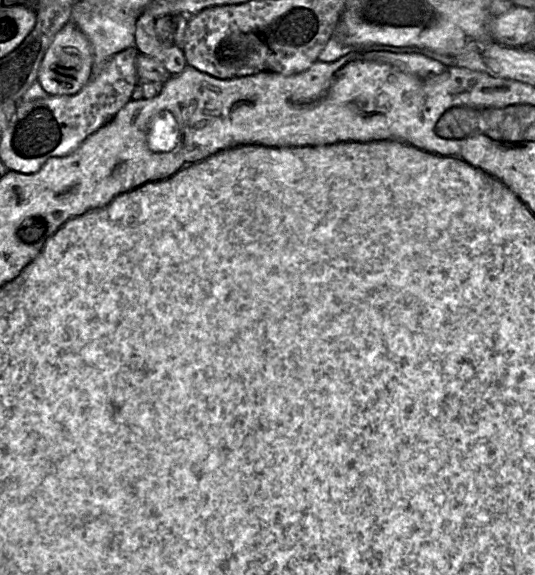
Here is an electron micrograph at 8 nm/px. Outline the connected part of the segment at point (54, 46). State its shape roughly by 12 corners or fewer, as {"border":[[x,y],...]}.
{"border":[[67,22],[42,58],[37,81],[49,95],[79,92],[93,48]]}

